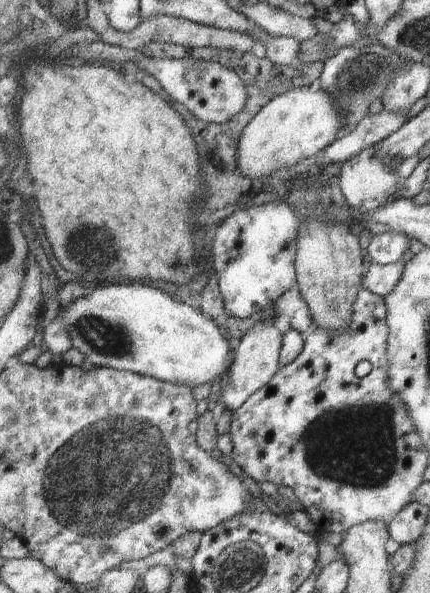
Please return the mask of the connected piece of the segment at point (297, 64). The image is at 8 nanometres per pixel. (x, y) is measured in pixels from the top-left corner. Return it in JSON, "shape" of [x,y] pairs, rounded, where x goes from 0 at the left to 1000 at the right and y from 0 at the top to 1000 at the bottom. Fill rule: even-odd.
{"shape":[[[600,44],[577,52],[572,59],[581,59],[591,69],[616,73],[619,96],[642,106],[642,110],[665,110],[665,113],[700,115],[707,108],[693,99],[698,89],[698,71],[684,64],[637,62],[628,59],[619,49]]]}

